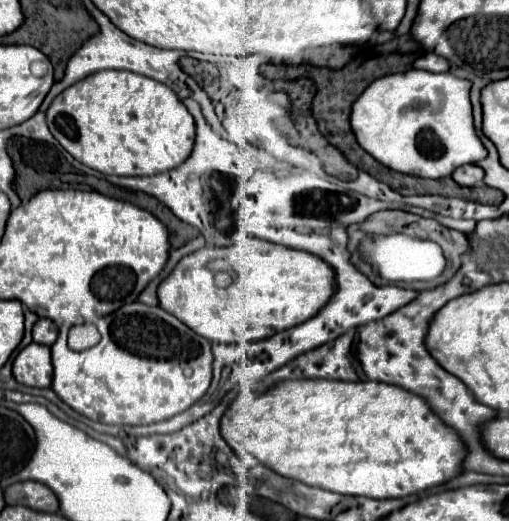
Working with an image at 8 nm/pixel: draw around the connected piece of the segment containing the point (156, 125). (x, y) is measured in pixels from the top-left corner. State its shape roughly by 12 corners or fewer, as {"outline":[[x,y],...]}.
{"outline":[[101,71],[47,109],[53,137],[105,175],[157,175],[193,151],[167,85]]}

